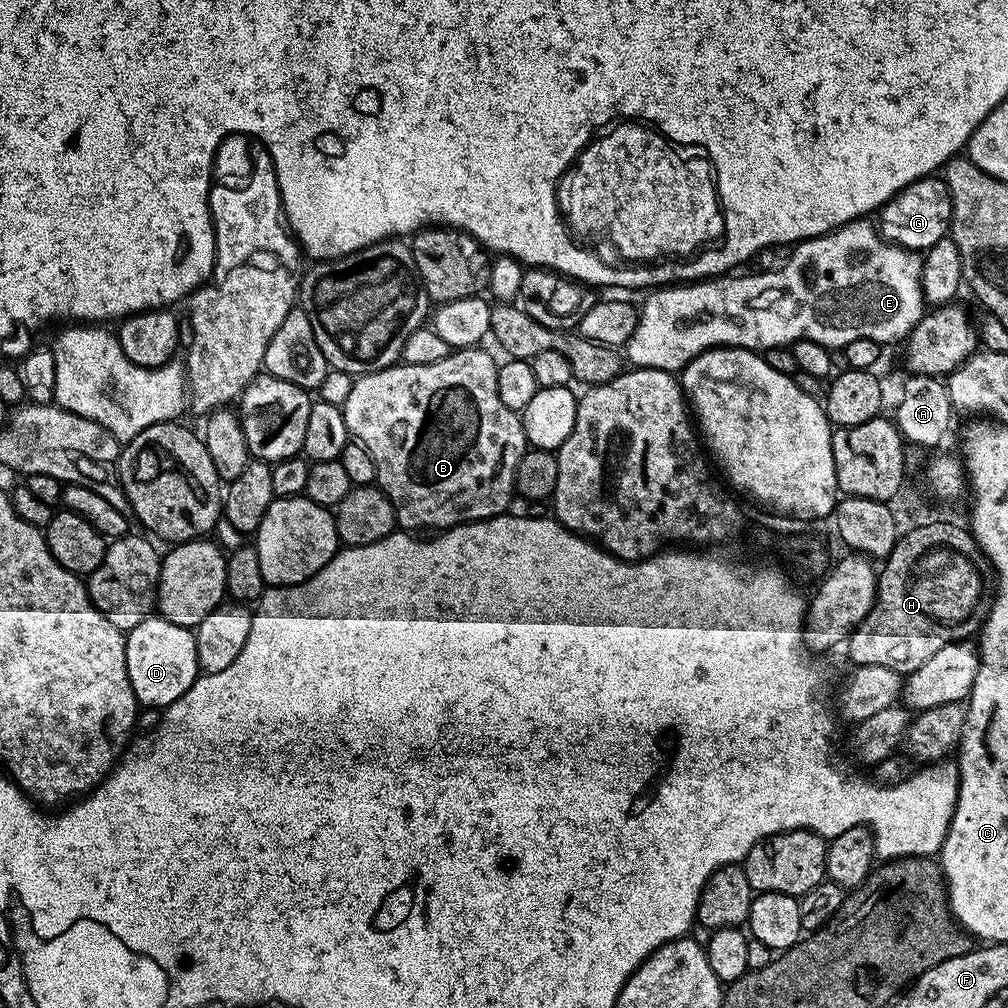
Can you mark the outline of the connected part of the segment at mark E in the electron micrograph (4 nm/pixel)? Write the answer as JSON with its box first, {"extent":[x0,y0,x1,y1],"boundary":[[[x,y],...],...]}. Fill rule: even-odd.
{"extent":[626,219,926,374],"boundary":[[[871,219],[852,220],[825,236],[801,240],[791,252],[792,257],[773,272],[756,272],[753,276],[725,274],[715,280],[649,291],[643,297],[644,305],[639,305],[636,329],[626,345],[627,363],[676,374],[695,356],[712,348],[763,350],[791,346],[805,339],[823,344],[829,350],[842,350],[854,338],[870,338],[888,346],[891,340],[903,341],[926,311],[922,290],[923,255],[900,244],[888,243]]]}

